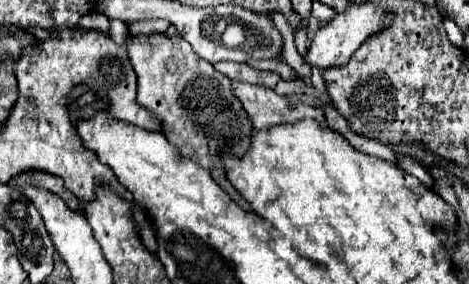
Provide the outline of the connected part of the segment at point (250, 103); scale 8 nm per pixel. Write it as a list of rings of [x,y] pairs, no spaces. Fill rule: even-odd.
[[[233,82],[231,92],[241,102],[243,110],[249,114],[249,120],[255,128],[267,128],[279,122],[297,122],[303,120],[303,116],[313,116],[321,124],[325,124],[323,112],[319,108],[305,104],[291,106],[285,96],[275,94],[275,90],[271,88]]]

